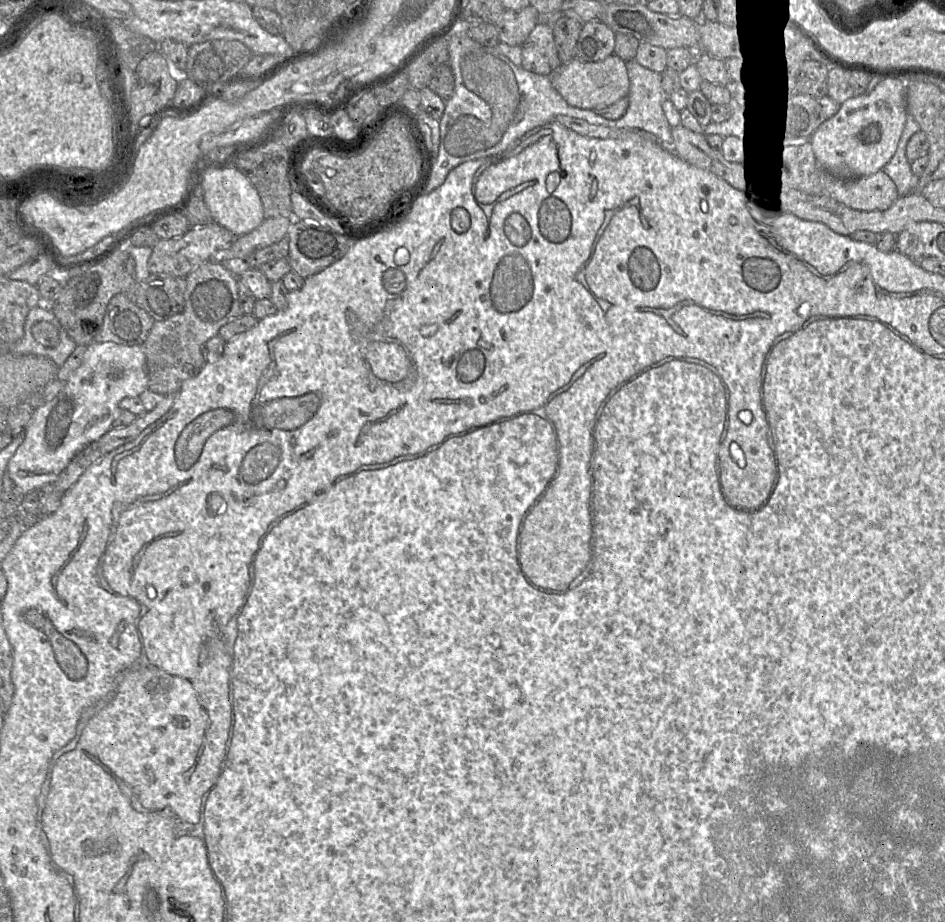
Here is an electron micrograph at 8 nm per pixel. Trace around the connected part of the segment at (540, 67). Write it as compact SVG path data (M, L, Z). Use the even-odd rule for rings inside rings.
M539 21L521 45L521 66L533 73L550 76L561 64L552 25Z

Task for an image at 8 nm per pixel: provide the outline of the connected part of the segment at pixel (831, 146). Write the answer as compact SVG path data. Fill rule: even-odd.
M880 79L871 92L841 103L838 112L813 132L809 142L820 166L835 177L868 176L880 171L893 157L906 121L906 81Z

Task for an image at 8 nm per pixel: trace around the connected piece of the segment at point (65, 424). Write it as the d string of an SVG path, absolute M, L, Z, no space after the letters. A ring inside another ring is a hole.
M114 342L88 345L81 366L71 374L58 395L34 410L24 431L24 441L6 469L15 487L26 495L43 485L53 484L81 450L112 428L120 401L139 397L146 389L143 345L126 346Z

